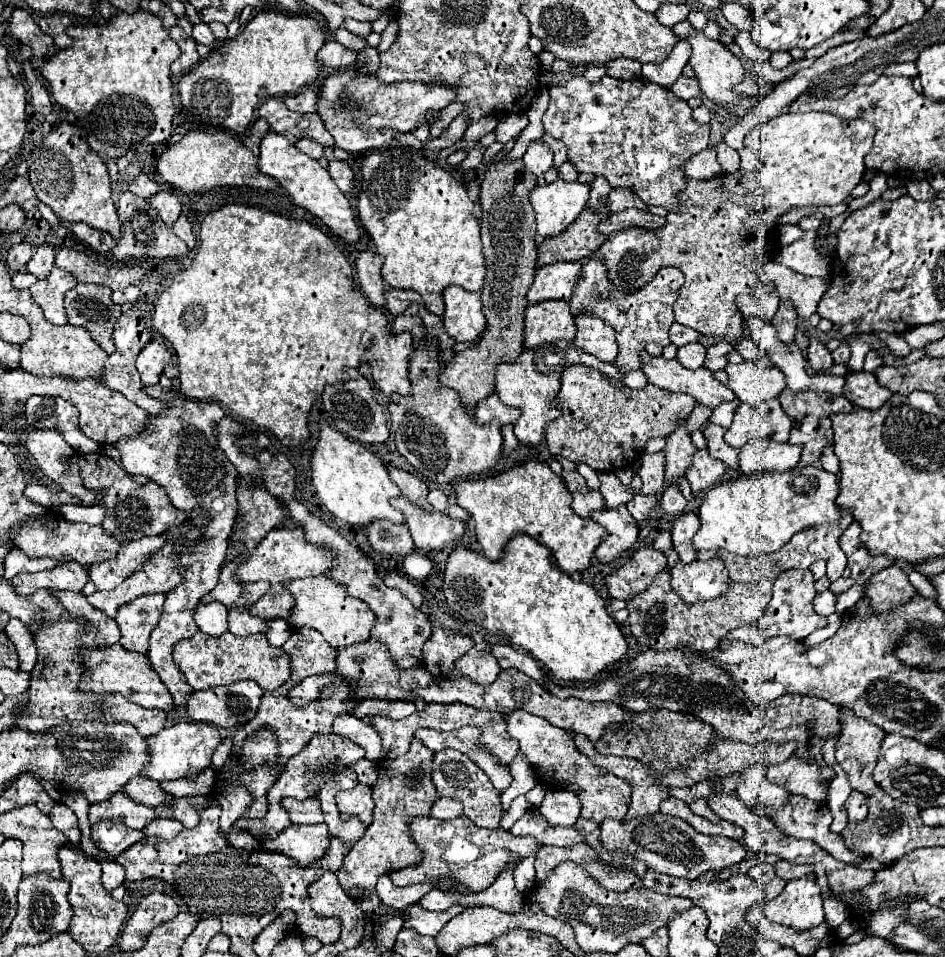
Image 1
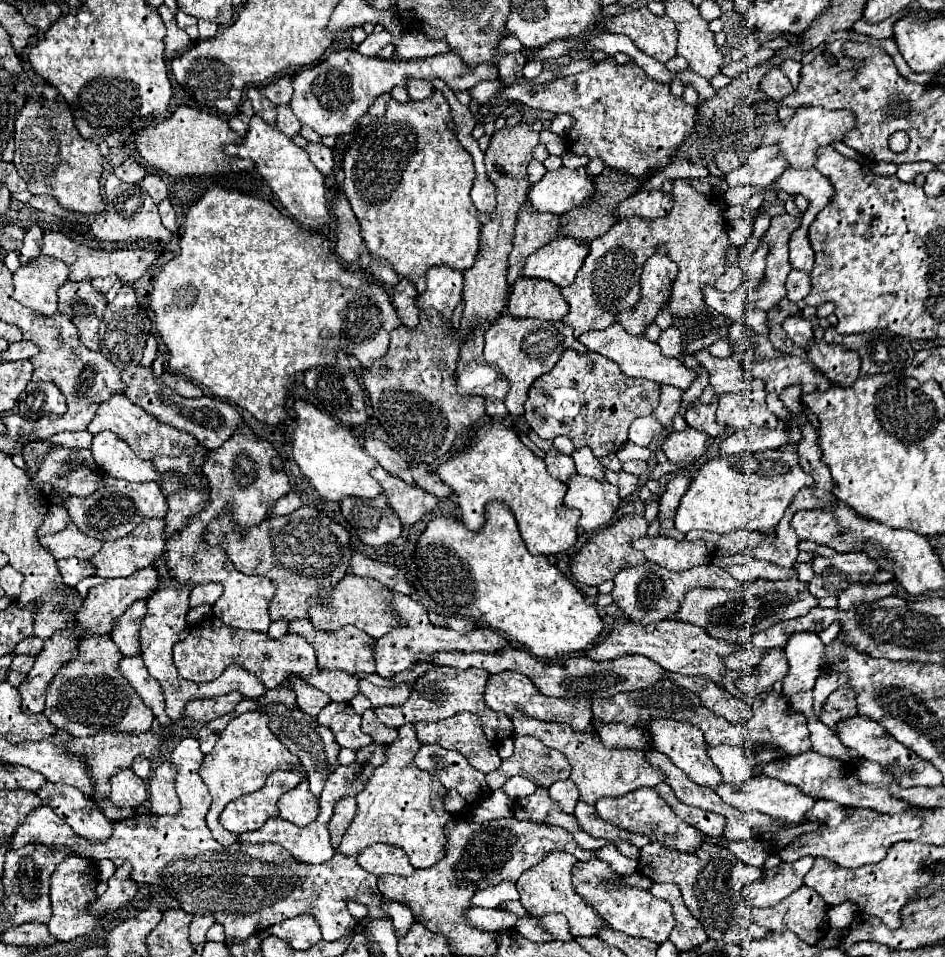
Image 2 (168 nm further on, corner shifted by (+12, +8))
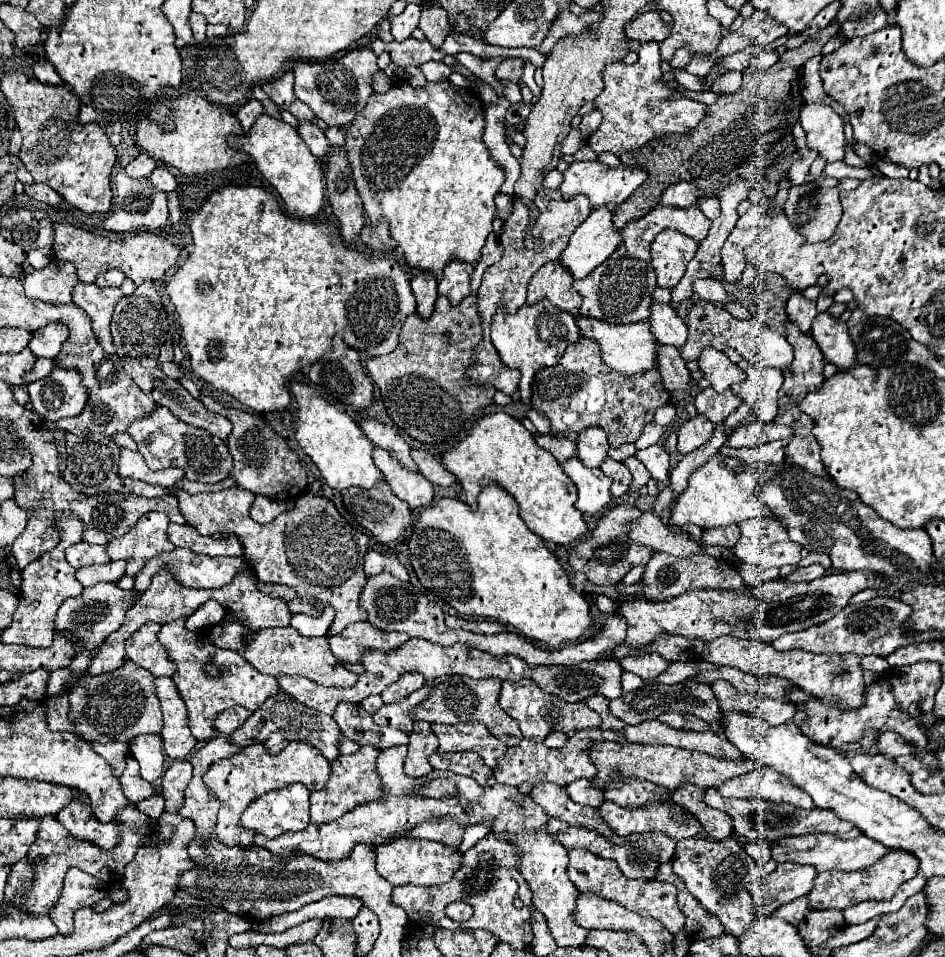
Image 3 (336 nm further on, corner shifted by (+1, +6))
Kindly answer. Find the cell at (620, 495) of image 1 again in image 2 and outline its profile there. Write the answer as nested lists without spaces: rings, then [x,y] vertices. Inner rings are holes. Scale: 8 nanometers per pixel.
[[[584,446],[584,448],[580,448],[580,450],[574,450],[574,452],[572,452],[572,458],[574,458],[574,462],[576,462],[576,472],[578,472],[578,474],[604,480],[604,478],[602,478],[604,466],[600,464],[600,460],[592,454],[592,450],[590,450],[588,446]]]

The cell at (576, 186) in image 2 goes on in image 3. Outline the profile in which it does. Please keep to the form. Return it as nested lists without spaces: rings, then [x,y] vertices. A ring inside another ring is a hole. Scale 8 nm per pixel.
[[[573,162],[565,172],[563,172],[563,184],[559,186],[559,192],[563,196],[563,200],[569,200],[573,196],[585,194],[591,202],[591,208],[615,208],[619,204],[623,204],[633,190],[643,184],[647,178],[647,172],[639,170],[639,168],[625,168],[625,166],[617,166],[617,168],[607,168],[601,162]]]

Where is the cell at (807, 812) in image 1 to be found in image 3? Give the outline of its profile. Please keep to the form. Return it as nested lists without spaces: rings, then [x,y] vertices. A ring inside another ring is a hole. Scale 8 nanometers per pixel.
[[[757,768],[745,776],[737,776],[727,780],[719,786],[721,796],[727,798],[741,798],[741,800],[753,800],[753,798],[765,798],[773,804],[789,804],[795,808],[815,808],[809,794],[801,792],[797,786],[793,786],[789,780],[785,780],[781,774],[777,774],[773,768]]]

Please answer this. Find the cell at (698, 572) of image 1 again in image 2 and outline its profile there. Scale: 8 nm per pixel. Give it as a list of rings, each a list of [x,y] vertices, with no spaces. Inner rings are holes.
[[[642,536],[630,542],[632,548],[644,552],[650,562],[656,562],[668,570],[688,570],[698,564],[708,564],[712,558],[702,540],[674,540],[666,536]]]

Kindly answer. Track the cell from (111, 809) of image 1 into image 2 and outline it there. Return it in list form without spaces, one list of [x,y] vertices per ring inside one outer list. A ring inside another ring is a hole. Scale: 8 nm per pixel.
[[[128,768],[118,770],[118,774],[114,774],[110,784],[112,784],[110,800],[114,800],[114,806],[138,808],[146,802],[146,784],[132,770]]]

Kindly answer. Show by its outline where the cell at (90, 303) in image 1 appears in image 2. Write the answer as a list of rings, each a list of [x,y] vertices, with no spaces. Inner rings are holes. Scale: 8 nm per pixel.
[[[88,280],[66,282],[58,290],[58,310],[76,324],[82,344],[98,350],[98,324],[106,310],[106,296],[96,292]]]

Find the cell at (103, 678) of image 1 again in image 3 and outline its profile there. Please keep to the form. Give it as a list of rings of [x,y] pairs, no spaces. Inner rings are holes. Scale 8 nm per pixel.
[[[165,676],[155,678],[155,690],[161,702],[163,720],[165,720],[165,726],[161,730],[163,750],[169,758],[183,760],[193,752],[197,744],[197,738],[191,734],[187,726],[185,704],[171,678],[165,678]]]

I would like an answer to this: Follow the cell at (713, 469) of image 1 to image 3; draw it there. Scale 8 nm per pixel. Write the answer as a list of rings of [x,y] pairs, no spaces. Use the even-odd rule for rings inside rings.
[[[697,414],[695,418],[687,420],[687,422],[679,428],[679,432],[677,432],[677,438],[679,438],[677,450],[679,450],[681,454],[693,452],[695,448],[699,448],[701,444],[705,444],[705,442],[711,438],[713,430],[715,430],[715,424],[711,424],[705,416],[699,416],[699,414]]]

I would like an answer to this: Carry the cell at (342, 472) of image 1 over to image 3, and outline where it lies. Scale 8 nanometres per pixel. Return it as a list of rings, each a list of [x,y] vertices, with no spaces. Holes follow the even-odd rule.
[[[301,382],[291,384],[291,392],[299,404],[297,410],[297,430],[295,438],[305,454],[315,462],[323,480],[339,492],[345,492],[351,486],[373,488],[375,484],[383,482],[379,468],[373,462],[373,444],[361,432],[361,428],[345,414],[339,412],[335,406],[325,402],[313,388]]]

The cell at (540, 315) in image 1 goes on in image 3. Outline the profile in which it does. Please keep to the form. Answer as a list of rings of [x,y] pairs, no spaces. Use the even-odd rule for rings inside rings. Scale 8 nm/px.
[[[555,260],[541,266],[529,282],[527,304],[535,304],[539,300],[549,300],[555,308],[565,310],[569,314],[577,314],[581,306],[581,296],[573,290],[573,276]]]

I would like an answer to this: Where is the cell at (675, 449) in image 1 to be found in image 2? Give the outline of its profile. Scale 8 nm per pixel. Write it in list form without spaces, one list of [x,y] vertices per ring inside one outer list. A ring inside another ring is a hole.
[[[662,386],[660,392],[660,406],[654,410],[656,418],[664,424],[664,432],[660,436],[666,436],[672,432],[672,418],[678,414],[680,404],[682,404],[682,390],[676,386]]]

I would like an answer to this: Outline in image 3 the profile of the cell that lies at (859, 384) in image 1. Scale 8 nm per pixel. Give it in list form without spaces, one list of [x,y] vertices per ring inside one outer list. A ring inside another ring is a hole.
[[[823,312],[815,318],[811,334],[829,364],[835,364],[839,370],[849,370],[855,366],[857,354],[849,338],[847,324],[839,324],[837,318]]]

